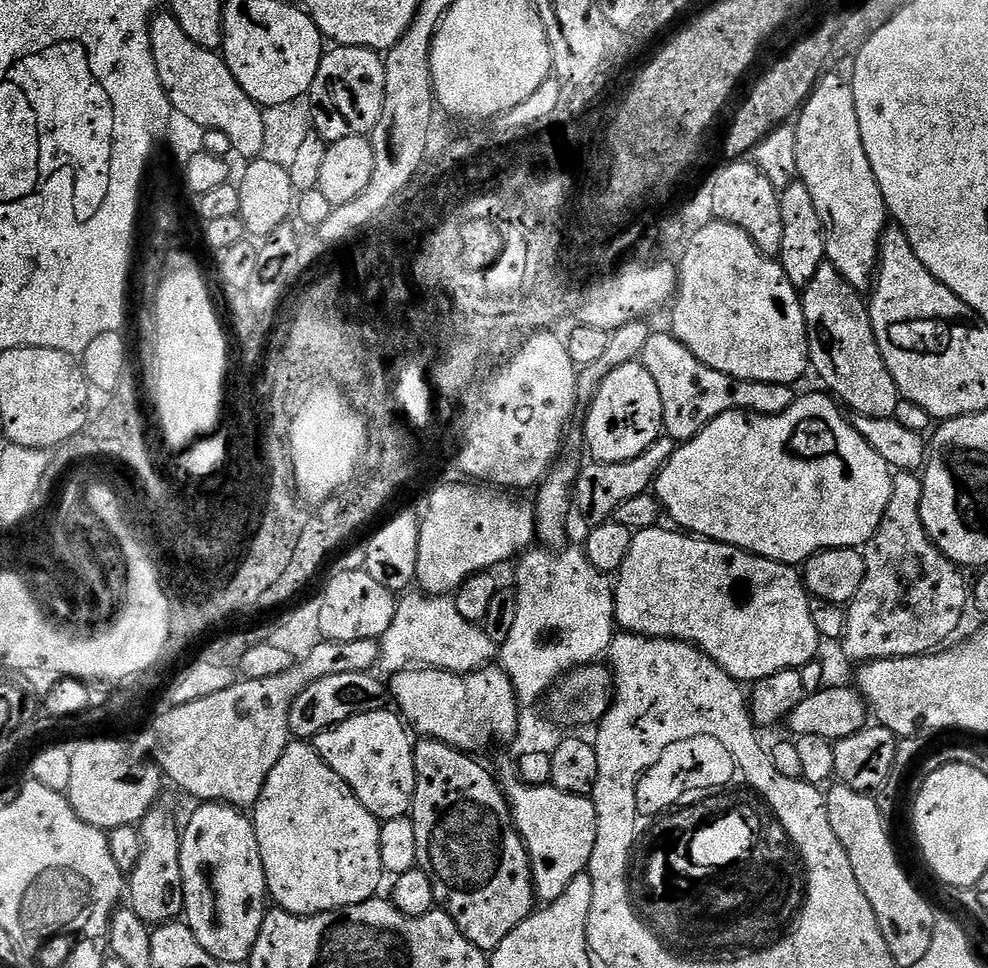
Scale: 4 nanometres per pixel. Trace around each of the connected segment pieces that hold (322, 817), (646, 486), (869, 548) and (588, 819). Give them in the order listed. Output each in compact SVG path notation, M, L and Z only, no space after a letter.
M289 742L274 770L270 770L250 819L256 828L268 895L277 909L295 916L333 912L335 908L354 906L373 899L379 893L376 891L380 883L386 880L380 853L381 821L370 814L362 802L358 802L354 790L350 790L350 786L346 786L346 782L342 782L334 770L330 770L311 743Z
M666 434L659 436L638 458L630 458L630 462L614 462L613 464L597 464L588 462L576 474L574 485L574 508L580 511L582 519L588 526L605 524L615 517L618 506L622 502L630 502L630 498L649 495L653 491L657 476L666 466L666 462L676 453L677 441L671 440Z
M897 471L892 478L892 493L890 494L890 502L884 511L884 517L880 519L880 529L872 535L871 540L864 545L862 551L864 553L864 561L866 562L866 578L862 582L862 586L858 590L858 594L852 599L851 604L847 605L846 615L844 617L844 634L842 637L842 645L844 644L844 656L848 660L853 660L853 665L868 664L872 660L897 660L903 656L923 656L931 653L933 650L939 649L943 640L948 640L956 632L956 627L960 624L960 619L964 616L968 604L970 608L970 584L964 581L965 573L961 571L952 561L947 560L943 554L936 549L936 545L932 543L931 538L926 534L924 523L920 517L920 507L922 506L922 486L923 479L916 472Z
M513 778L506 784L508 807L512 810L512 823L520 832L528 857L532 859L532 886L536 890L536 899L551 902L566 894L566 886L578 878L578 874L588 871L588 863L594 854L594 842L598 838L598 818L594 802L587 796L572 796L547 784L534 786L525 784L519 778Z

